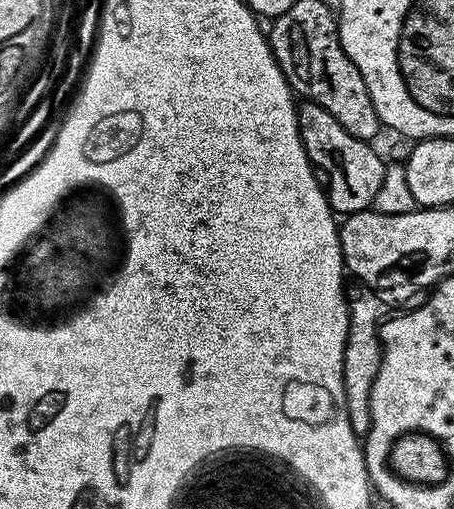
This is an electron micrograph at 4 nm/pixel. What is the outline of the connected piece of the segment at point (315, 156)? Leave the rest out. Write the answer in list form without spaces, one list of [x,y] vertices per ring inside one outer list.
[[[305,100],[300,103],[297,112],[297,127],[301,133],[301,143],[314,167],[329,173],[327,197],[334,215],[348,216],[361,210],[368,210],[374,205],[377,193],[385,182],[385,162],[372,150],[364,138],[351,136],[318,102]]]

